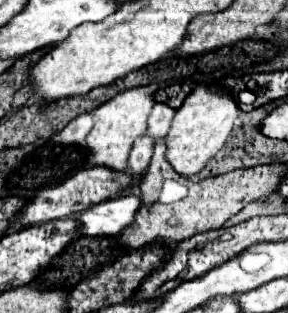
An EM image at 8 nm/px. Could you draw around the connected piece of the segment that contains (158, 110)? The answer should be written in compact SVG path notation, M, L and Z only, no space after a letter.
M156 102L152 108L152 114L148 118L148 134L154 140L160 136L166 136L172 118L174 118L174 110L164 102Z

